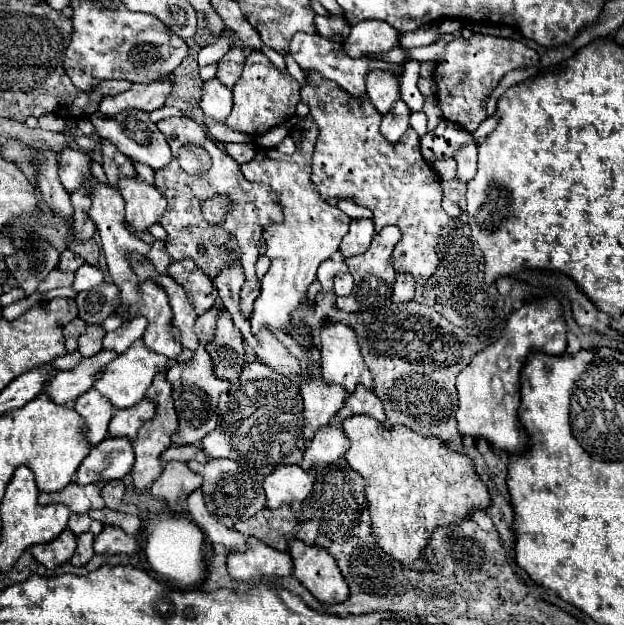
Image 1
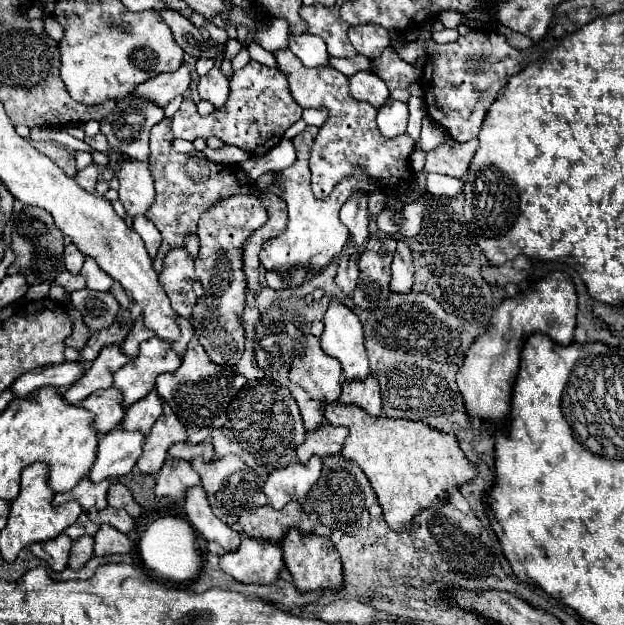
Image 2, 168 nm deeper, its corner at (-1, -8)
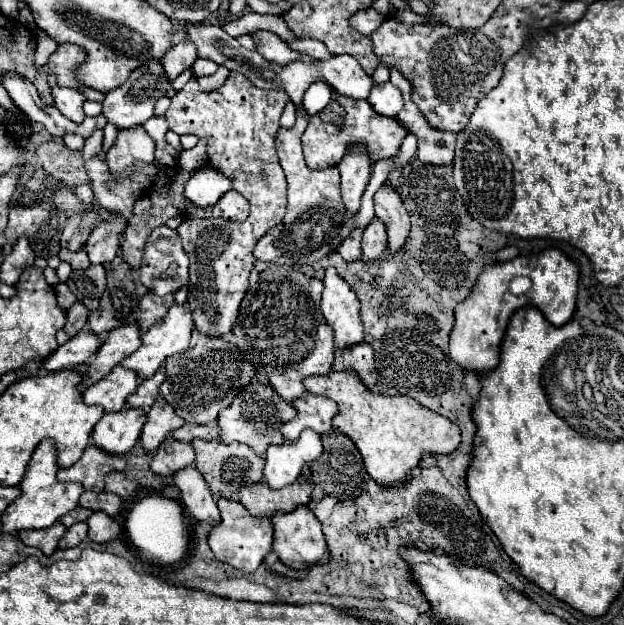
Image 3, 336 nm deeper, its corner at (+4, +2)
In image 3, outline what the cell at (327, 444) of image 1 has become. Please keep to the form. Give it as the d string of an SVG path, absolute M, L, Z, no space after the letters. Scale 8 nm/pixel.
M304 394L302 400L292 404L296 408L296 418L282 424L280 432L284 434L284 440L288 442L296 442L300 438L300 432L306 428L312 428L318 434L326 434L332 430L332 418L338 414L338 406L328 400L328 398L320 398L320 396L312 396L312 394Z

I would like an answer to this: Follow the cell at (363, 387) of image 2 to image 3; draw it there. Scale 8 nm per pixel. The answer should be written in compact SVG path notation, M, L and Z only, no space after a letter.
M356 344L346 352L336 352L332 370L338 372L354 372L366 388L376 384L376 370L374 370L374 352L370 344Z

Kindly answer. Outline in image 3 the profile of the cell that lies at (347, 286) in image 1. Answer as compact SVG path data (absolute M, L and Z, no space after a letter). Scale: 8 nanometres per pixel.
M352 230L350 236L340 244L338 254L346 260L346 262L356 262L360 260L362 252L360 252L360 240L362 240L362 230Z

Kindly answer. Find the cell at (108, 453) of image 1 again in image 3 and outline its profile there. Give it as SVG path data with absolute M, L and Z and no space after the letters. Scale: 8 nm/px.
M126 408L114 414L104 414L92 430L92 444L110 456L124 456L138 442L144 422L144 410Z

